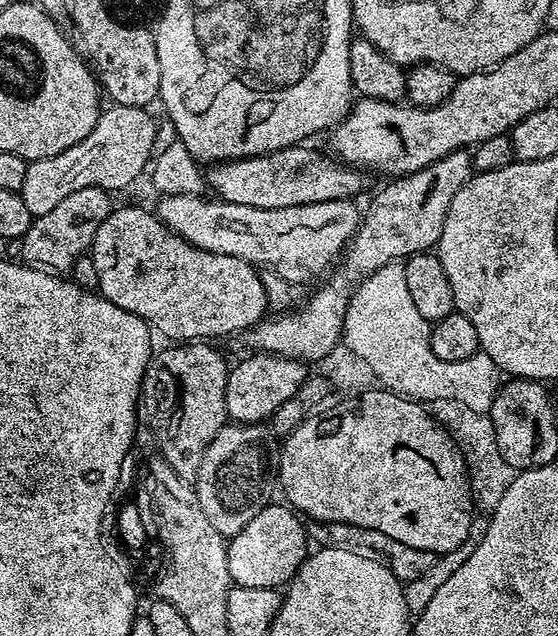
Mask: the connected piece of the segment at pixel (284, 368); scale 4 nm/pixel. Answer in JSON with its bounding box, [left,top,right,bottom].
[226,352,306,424]

